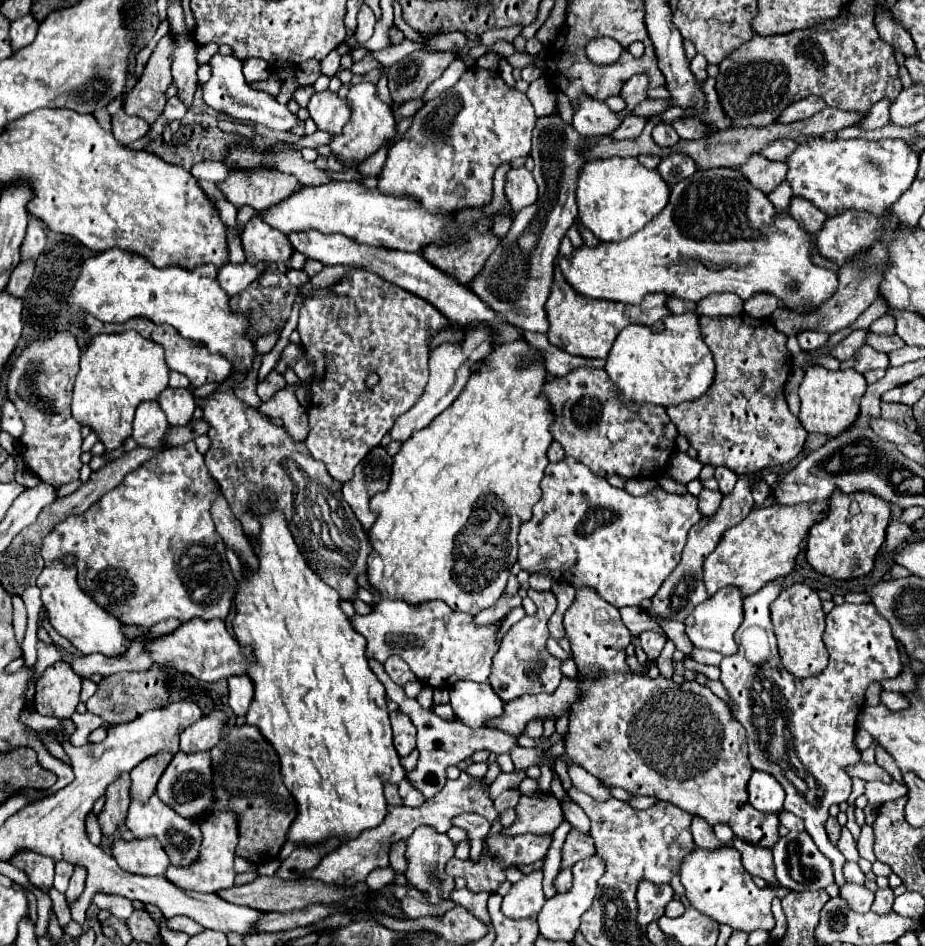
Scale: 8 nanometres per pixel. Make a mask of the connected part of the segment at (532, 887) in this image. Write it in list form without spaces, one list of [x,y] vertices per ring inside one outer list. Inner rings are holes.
[[[534,871],[512,885],[510,893],[502,899],[500,911],[510,919],[534,917],[538,915],[544,901],[546,897],[542,893],[542,871]]]

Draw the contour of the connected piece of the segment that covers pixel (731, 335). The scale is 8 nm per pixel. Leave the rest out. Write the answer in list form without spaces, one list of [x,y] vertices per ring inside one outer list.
[[[746,313],[736,317],[700,317],[700,331],[704,343],[710,347],[716,361],[716,377],[712,387],[692,403],[680,403],[676,407],[668,407],[668,415],[676,425],[678,433],[688,439],[688,443],[696,449],[698,461],[702,465],[726,465],[732,467],[738,475],[754,473],[770,465],[782,465],[792,461],[802,453],[806,431],[800,427],[796,415],[790,413],[784,399],[784,383],[786,383],[786,357],[788,357],[788,373],[792,371],[792,357],[786,349],[786,335],[776,331],[770,319],[754,319]]]

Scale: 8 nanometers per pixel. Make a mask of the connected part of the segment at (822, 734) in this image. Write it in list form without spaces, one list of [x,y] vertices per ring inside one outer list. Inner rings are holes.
[[[784,577],[768,583],[758,593],[744,599],[744,621],[734,635],[740,649],[736,655],[722,659],[720,681],[734,703],[734,719],[746,729],[752,767],[768,771],[778,779],[786,791],[784,809],[804,819],[806,831],[818,849],[832,861],[836,884],[826,887],[825,891],[833,898],[839,895],[839,887],[846,881],[842,873],[846,857],[830,843],[826,835],[824,825],[830,817],[828,809],[834,803],[848,801],[852,793],[852,779],[846,767],[860,761],[854,735],[858,727],[858,711],[862,711],[868,685],[872,681],[900,675],[904,665],[900,661],[892,629],[876,607],[872,603],[844,603],[832,609],[840,613],[825,616],[823,641],[830,653],[830,663],[822,673],[810,677],[810,687],[802,687],[804,683],[782,667],[770,623],[770,605],[784,589],[782,581]],[[748,633],[768,637],[770,657],[766,661],[752,663],[746,657],[742,637]]]

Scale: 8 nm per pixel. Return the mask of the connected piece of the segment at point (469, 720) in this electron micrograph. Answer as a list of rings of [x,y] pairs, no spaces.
[[[458,681],[450,687],[450,705],[456,717],[472,729],[484,727],[488,719],[498,719],[504,713],[504,701],[490,683]]]

